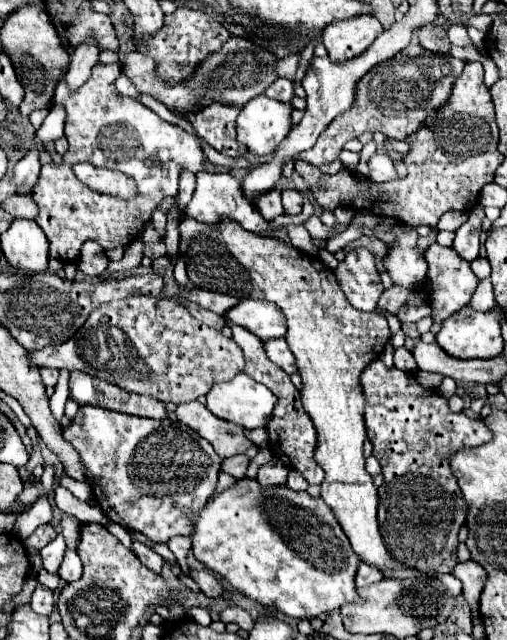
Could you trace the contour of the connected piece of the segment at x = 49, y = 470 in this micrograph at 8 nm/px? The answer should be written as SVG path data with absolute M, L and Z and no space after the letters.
M44 465L44 475L42 475L42 487L44 487L44 497L52 491L52 485L54 485L54 479L56 479L56 467L54 465Z

